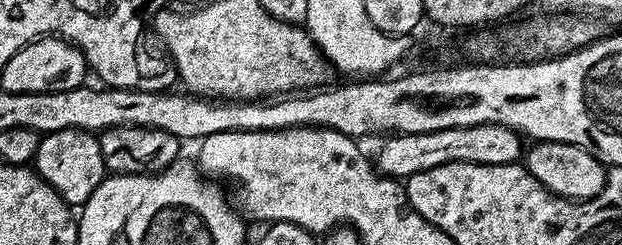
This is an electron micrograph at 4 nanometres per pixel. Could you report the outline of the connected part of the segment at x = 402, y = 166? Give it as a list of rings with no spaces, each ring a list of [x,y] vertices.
[[[480,123],[472,127],[444,127],[427,133],[390,135],[378,149],[376,168],[384,177],[405,179],[420,171],[432,171],[444,163],[480,163],[481,165],[513,165],[523,156],[523,138],[514,130],[496,123]]]

